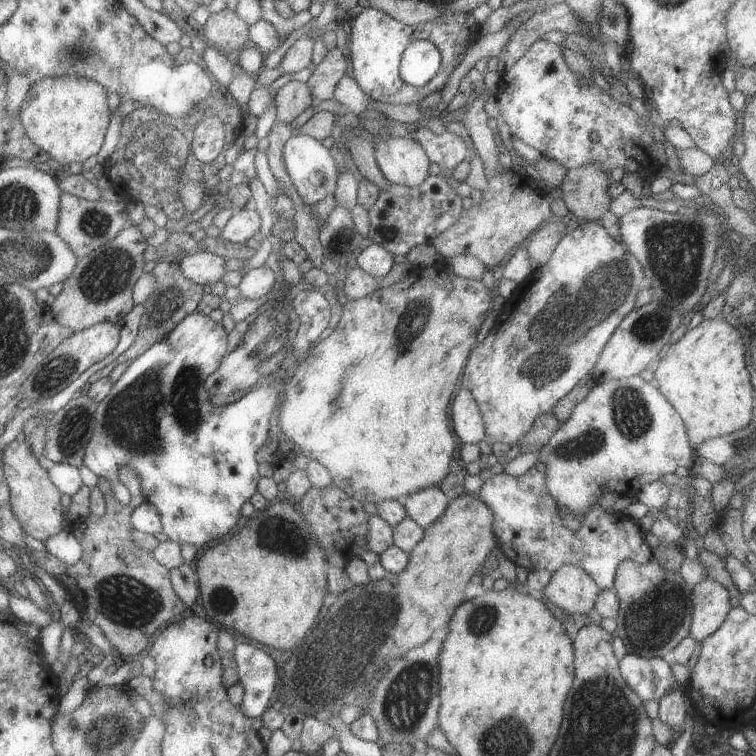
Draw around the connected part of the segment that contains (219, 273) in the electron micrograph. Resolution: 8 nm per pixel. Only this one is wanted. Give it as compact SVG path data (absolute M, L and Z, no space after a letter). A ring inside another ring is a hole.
M210 251L187 255L182 258L182 268L188 278L198 284L216 284L222 280L230 270L226 269L228 258L218 256Z

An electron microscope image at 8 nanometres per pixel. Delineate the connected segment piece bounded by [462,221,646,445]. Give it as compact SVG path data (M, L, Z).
M583 221L575 230L570 230L566 236L560 240L558 246L554 248L552 258L546 262L542 268L533 271L524 280L521 286L518 286L517 294L508 300L505 306L505 313L497 318L496 326L492 332L489 332L486 338L478 343L469 354L467 364L463 370L462 387L468 389L470 394L474 397L478 410L482 414L484 420L484 430L486 430L487 444L493 445L495 442L506 443L507 445L514 445L519 442L520 438L530 430L534 418L538 418L540 414L550 413L556 403L570 392L582 378L591 377L602 354L602 350L606 348L606 343L610 340L612 334L618 325L634 308L636 302L636 294L646 285L644 278L644 268L642 264L634 258L634 256L626 249L624 242L616 242L608 231L599 222Z

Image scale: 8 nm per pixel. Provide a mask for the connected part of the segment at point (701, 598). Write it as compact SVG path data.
M706 579L693 587L693 613L690 636L703 641L718 630L733 607L730 593L719 582Z

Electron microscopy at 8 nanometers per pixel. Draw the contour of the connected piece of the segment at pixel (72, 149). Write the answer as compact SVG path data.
M76 74L72 78L48 77L35 83L20 118L34 142L50 152L58 164L86 163L88 158L100 154L106 144L112 124L108 94L109 90L102 83L80 78Z

